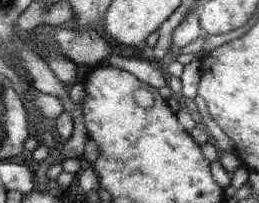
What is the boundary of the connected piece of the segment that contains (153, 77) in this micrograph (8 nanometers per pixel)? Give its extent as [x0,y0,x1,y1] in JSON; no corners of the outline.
[99,56,168,88]

